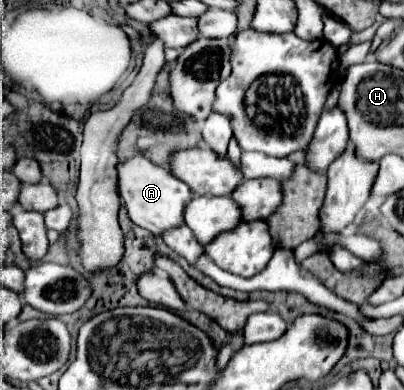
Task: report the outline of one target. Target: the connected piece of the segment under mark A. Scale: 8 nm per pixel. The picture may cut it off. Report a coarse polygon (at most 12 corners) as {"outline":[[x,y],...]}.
{"outline":[[144,156],[118,164],[132,222],[182,226],[194,192]]}

